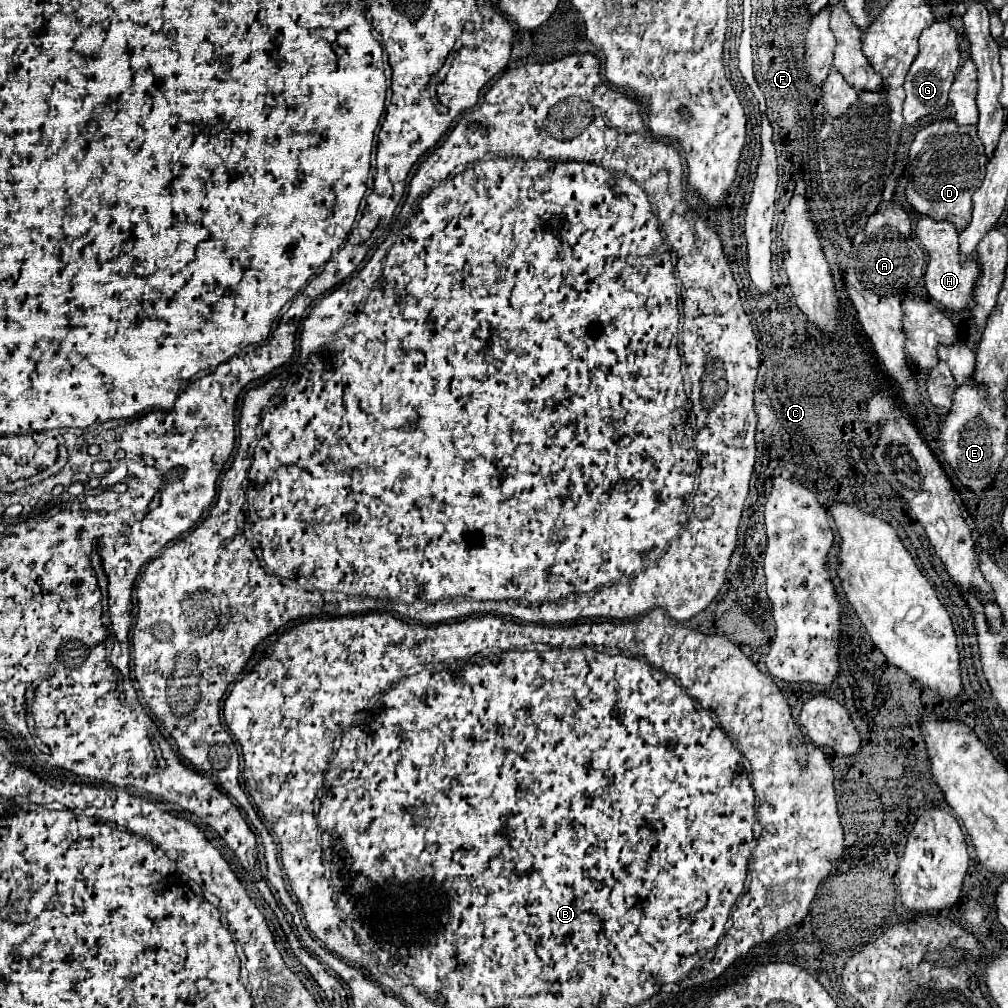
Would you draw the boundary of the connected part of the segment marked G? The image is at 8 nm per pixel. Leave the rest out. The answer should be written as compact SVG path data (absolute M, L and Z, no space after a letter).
M944 19L934 21L930 27L926 27L920 35L920 51L906 75L904 89L904 121L906 125L918 123L922 117L938 113L948 103L948 91L952 85L952 79L956 75L956 69L960 67L960 45L958 45L958 31Z

